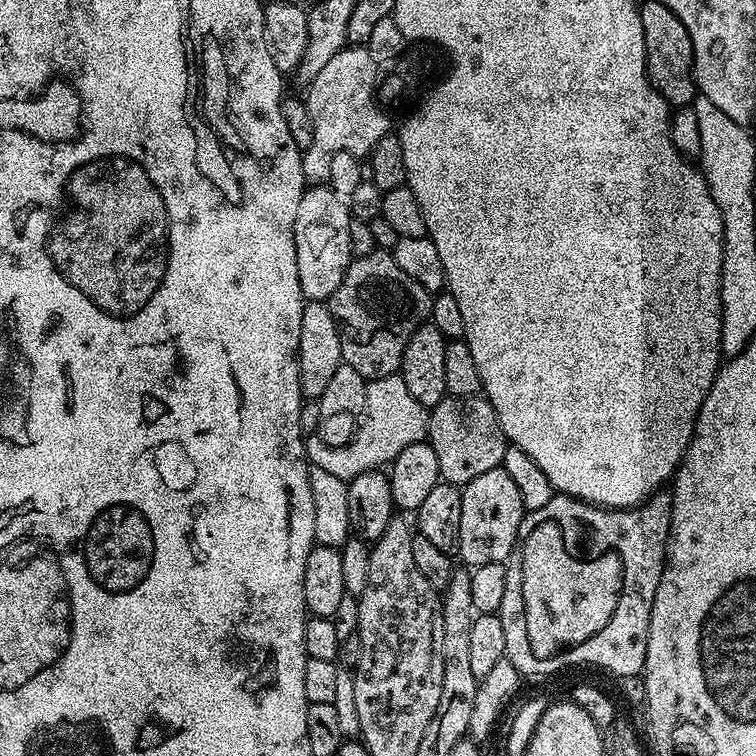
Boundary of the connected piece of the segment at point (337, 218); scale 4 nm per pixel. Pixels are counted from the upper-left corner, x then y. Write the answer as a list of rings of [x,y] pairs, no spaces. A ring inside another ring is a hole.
[[[328,186],[305,189],[295,218],[295,258],[299,286],[307,301],[327,301],[341,285],[342,278],[353,259],[350,226],[353,217],[345,199]]]

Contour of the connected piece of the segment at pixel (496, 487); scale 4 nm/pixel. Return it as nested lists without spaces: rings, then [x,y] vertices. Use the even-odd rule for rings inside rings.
[[[501,466],[494,470],[486,470],[486,474],[478,474],[478,478],[463,485],[460,497],[462,498],[462,522],[460,523],[458,556],[465,560],[461,561],[468,566],[504,564],[516,546],[516,535],[526,515],[522,506],[522,494],[518,494],[518,486],[514,486],[510,474],[506,474],[506,470]]]

